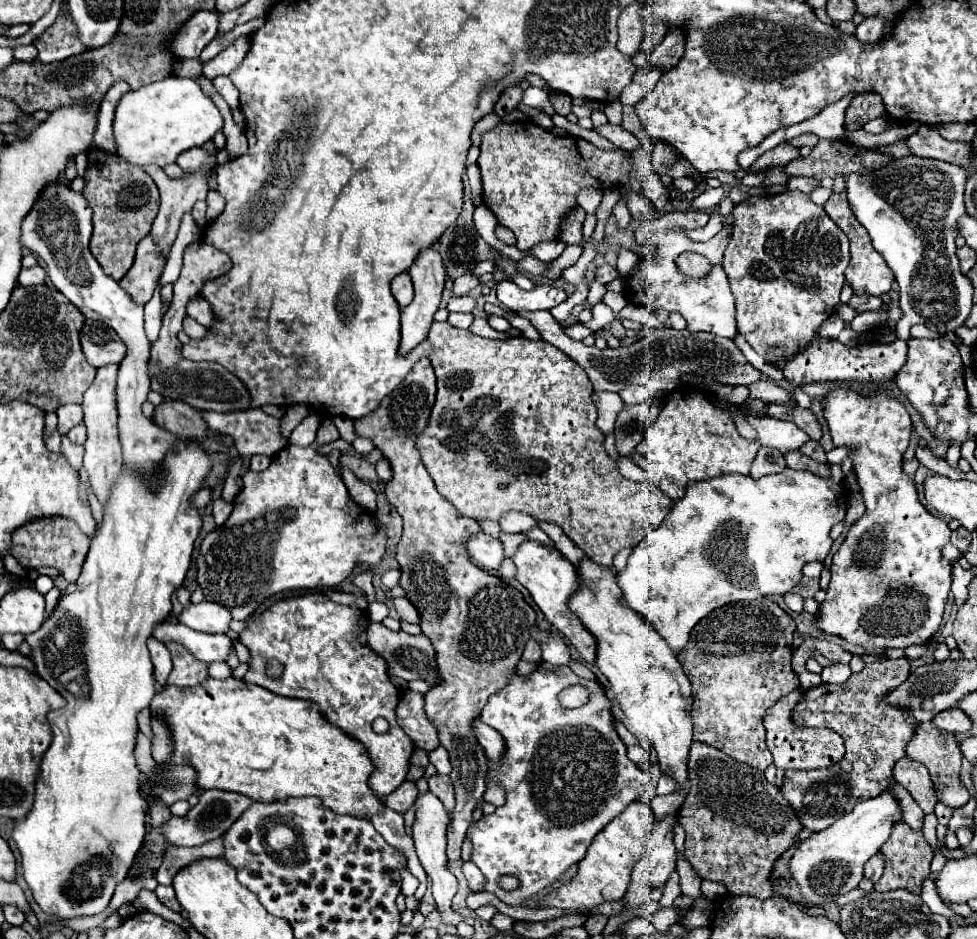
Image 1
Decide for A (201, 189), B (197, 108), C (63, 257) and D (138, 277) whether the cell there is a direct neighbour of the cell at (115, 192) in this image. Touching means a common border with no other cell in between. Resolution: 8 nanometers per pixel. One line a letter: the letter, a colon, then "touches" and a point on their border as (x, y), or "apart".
A: touches (158, 193)
B: touches (127, 161)
C: touches (90, 240)
D: touches (134, 256)

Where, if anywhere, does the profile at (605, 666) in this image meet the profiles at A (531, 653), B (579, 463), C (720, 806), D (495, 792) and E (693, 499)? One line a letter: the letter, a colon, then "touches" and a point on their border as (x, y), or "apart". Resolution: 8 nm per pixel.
A: apart
B: touches (598, 563)
C: touches (687, 760)
D: apart
E: touches (642, 616)

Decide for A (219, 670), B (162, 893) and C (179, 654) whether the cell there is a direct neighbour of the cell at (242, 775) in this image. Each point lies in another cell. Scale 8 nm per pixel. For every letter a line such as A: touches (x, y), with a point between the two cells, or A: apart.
A: touches (219, 678)
B: apart
C: touches (187, 686)

